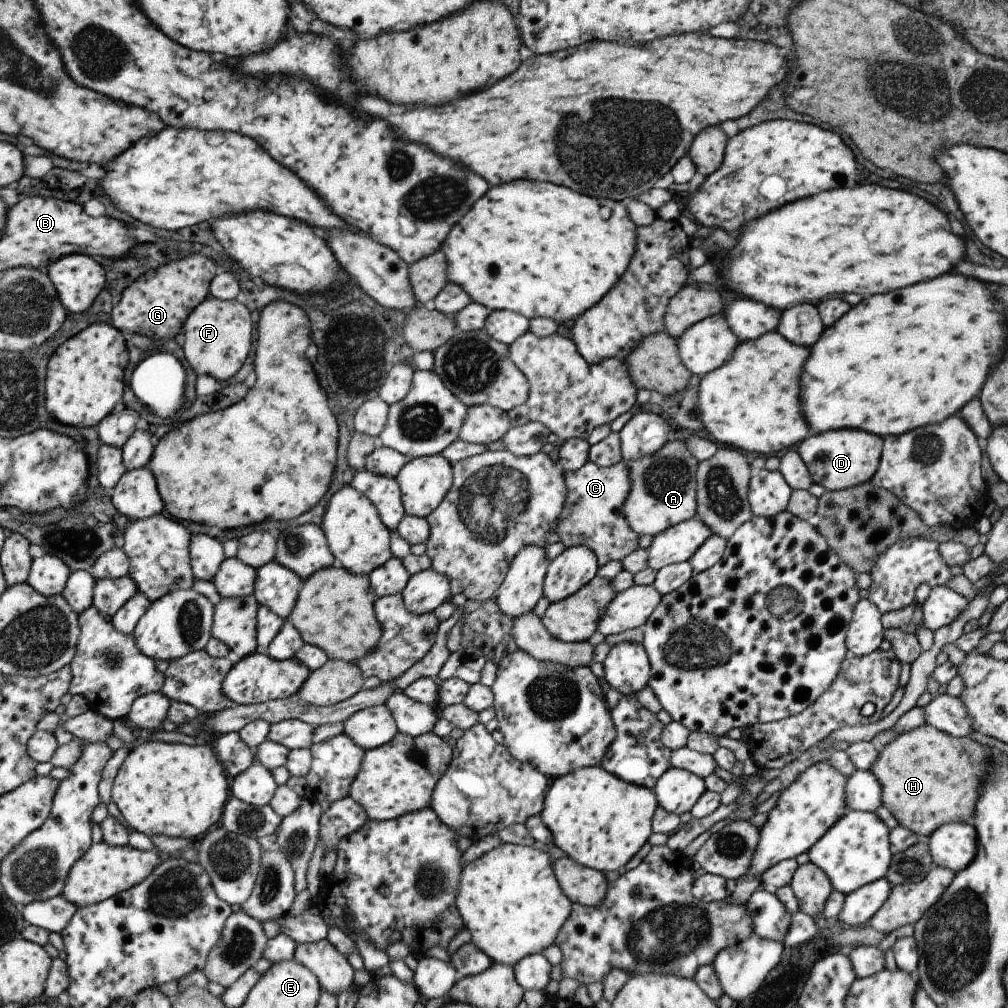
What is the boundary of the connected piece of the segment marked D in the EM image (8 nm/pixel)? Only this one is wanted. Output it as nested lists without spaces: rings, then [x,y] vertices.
[[[840,428],[831,432],[816,432],[800,440],[797,446],[798,457],[806,464],[813,483],[820,484],[826,491],[838,491],[869,481],[877,470],[882,449],[882,438],[861,429]]]

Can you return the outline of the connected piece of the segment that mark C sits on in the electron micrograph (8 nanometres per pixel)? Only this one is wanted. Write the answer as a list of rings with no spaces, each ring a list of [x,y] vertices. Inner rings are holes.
[[[588,460],[577,470],[564,471],[564,483],[566,497],[556,528],[564,548],[587,547],[596,556],[599,567],[609,561],[621,561],[638,548],[637,540],[641,535],[632,530],[622,511],[630,489],[626,461],[600,467]]]

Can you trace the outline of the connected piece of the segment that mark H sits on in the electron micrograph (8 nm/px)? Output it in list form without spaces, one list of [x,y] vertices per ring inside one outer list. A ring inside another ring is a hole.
[[[923,725],[903,732],[877,750],[869,772],[881,788],[881,806],[890,812],[898,826],[927,838],[947,822],[970,822],[977,792],[987,768],[990,748],[967,737],[953,737]]]

